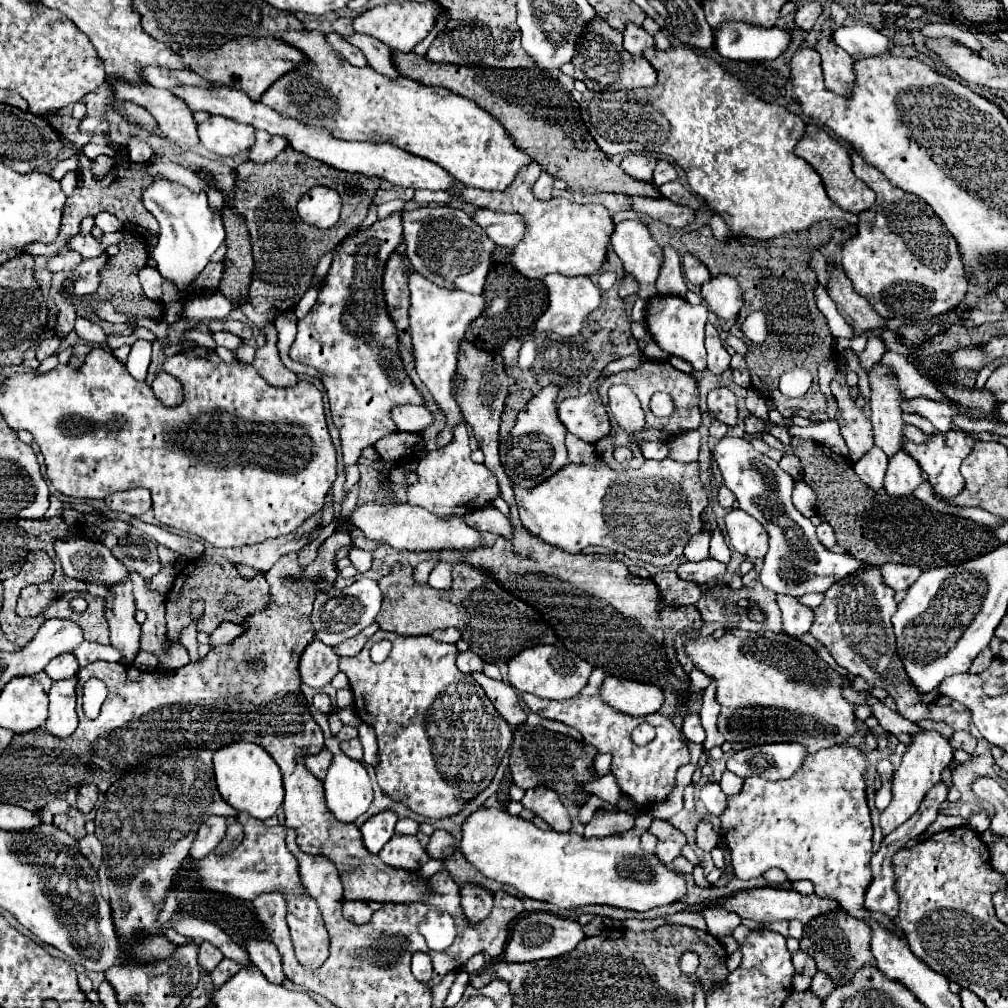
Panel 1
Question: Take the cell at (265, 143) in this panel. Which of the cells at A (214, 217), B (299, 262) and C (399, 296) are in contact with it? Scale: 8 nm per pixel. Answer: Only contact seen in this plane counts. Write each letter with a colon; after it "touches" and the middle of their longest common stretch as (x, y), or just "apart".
A: apart
B: touches (279, 153)
C: apart

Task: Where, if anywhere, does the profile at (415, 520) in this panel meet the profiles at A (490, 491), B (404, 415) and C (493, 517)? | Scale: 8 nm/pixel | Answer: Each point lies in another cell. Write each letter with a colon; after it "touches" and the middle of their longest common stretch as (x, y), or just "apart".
A: touches (433, 512)
B: apart
C: touches (469, 525)

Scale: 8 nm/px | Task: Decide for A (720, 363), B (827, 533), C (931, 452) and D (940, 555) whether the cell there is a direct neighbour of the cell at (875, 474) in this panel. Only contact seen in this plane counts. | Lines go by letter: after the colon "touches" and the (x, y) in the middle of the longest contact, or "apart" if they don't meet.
A: apart
B: apart
C: apart
D: touches (864, 482)

